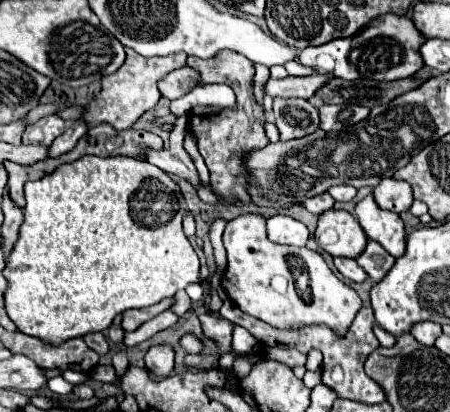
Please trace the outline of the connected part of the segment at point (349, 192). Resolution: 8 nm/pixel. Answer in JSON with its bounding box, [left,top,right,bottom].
[329,187,357,201]

